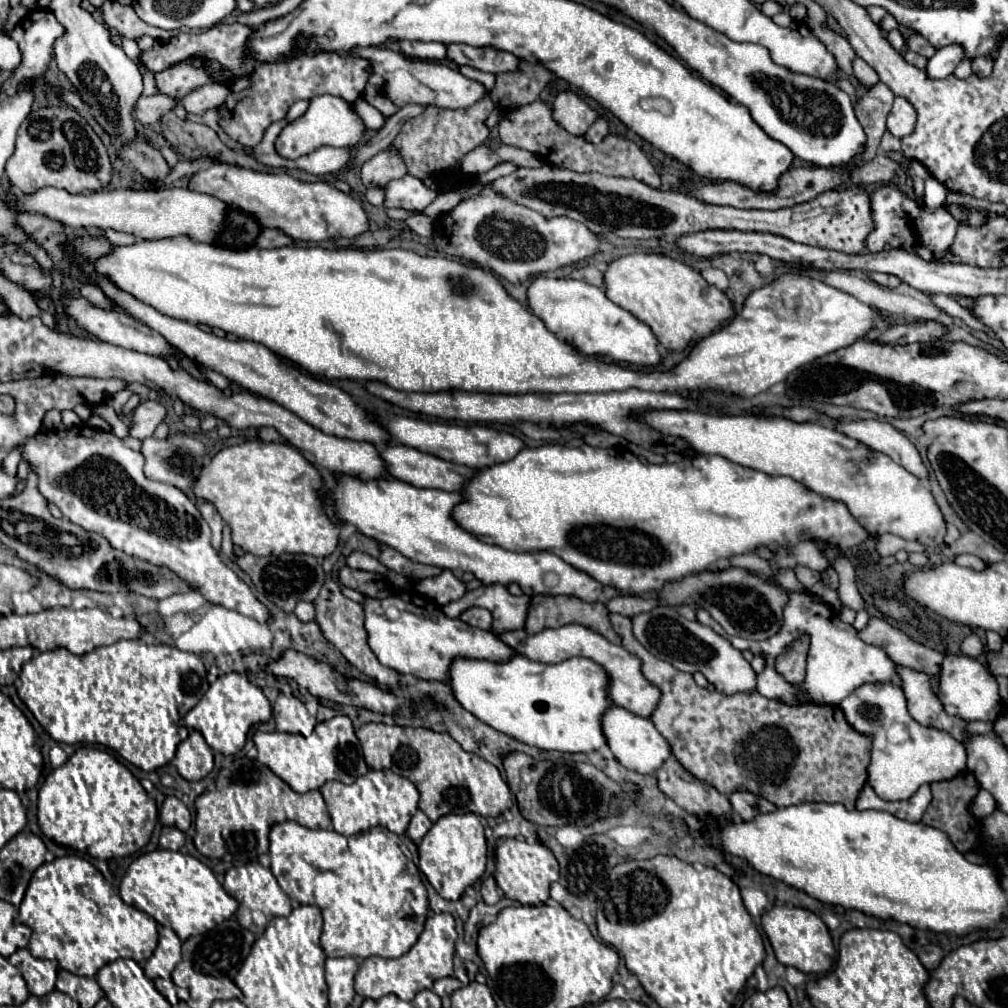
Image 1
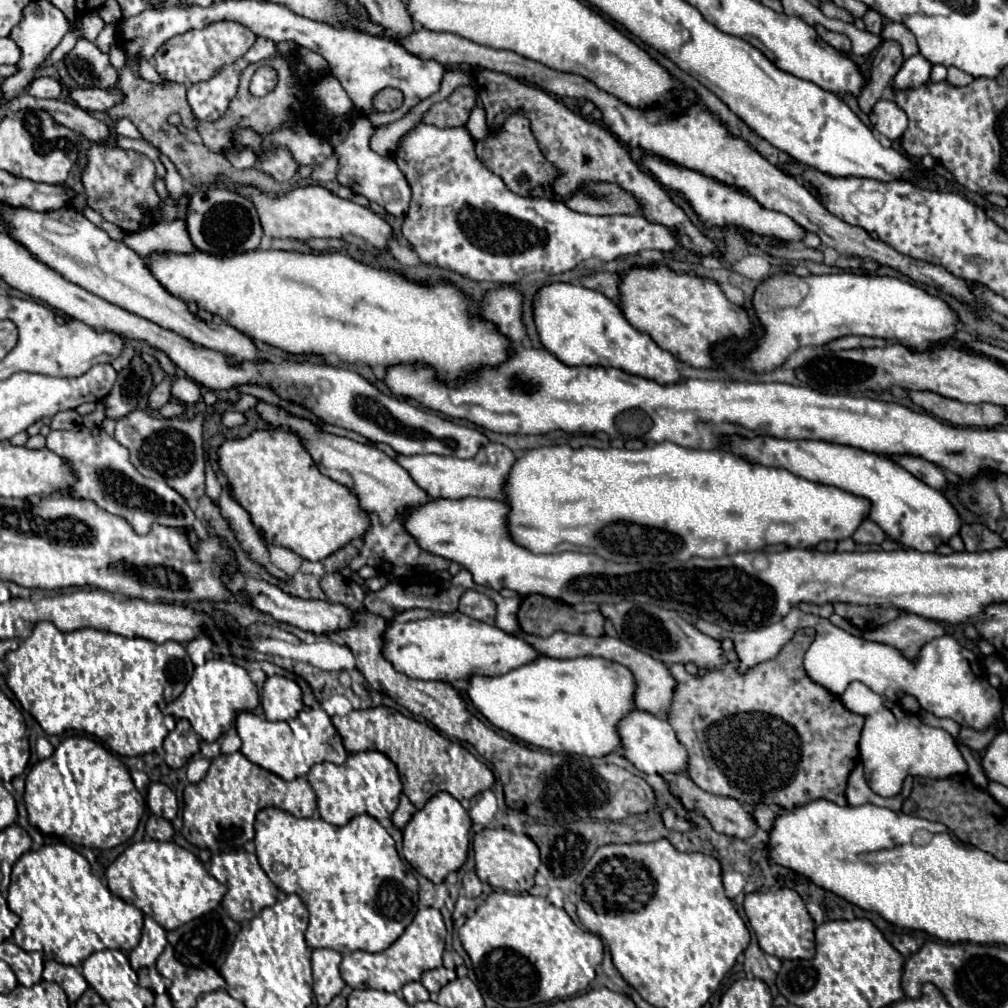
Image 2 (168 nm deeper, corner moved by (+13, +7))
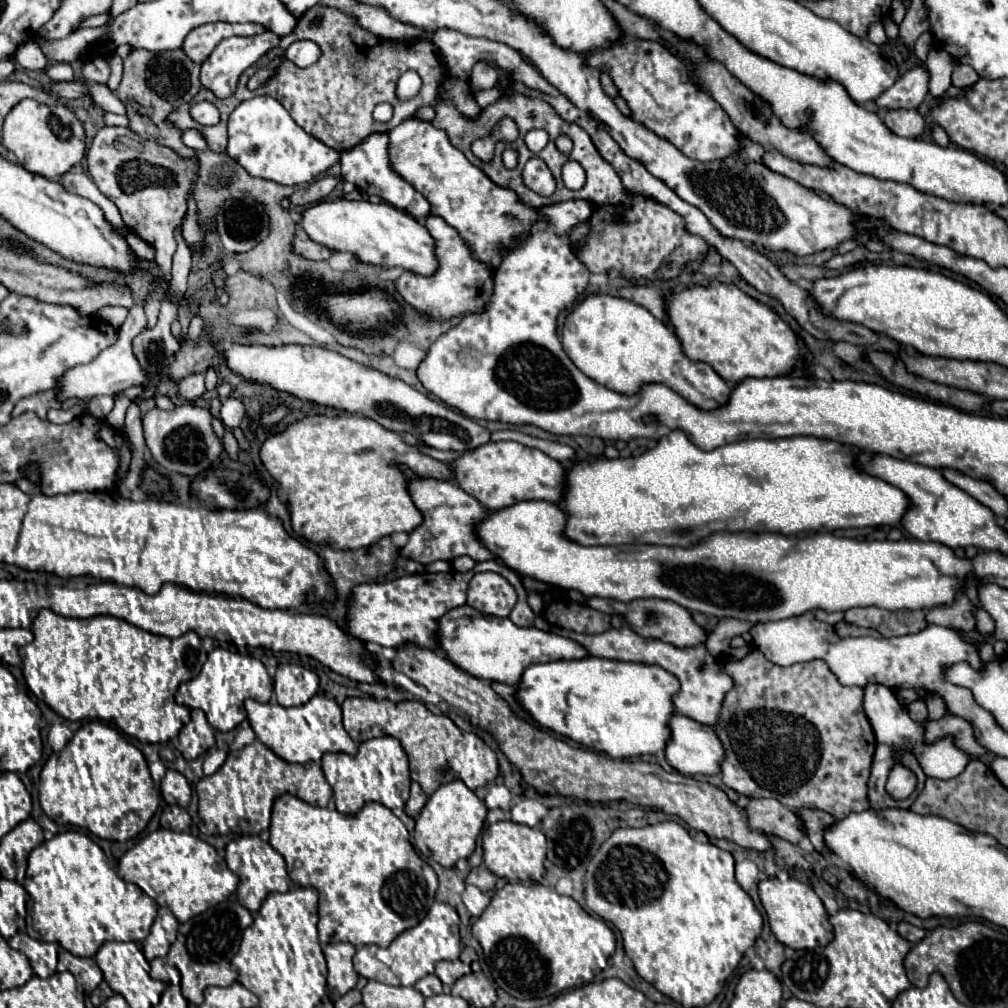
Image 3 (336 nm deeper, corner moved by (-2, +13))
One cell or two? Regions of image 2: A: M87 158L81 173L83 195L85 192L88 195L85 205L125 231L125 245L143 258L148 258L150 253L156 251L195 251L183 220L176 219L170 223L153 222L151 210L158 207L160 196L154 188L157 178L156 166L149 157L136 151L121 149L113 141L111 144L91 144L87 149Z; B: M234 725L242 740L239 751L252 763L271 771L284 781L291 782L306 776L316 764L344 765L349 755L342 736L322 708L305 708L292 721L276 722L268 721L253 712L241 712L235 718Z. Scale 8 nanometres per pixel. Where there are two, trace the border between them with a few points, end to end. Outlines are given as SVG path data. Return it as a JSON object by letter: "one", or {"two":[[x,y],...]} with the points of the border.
{"A":{"two":[[152,223],[142,229],[125,234]]},"B":"one"}

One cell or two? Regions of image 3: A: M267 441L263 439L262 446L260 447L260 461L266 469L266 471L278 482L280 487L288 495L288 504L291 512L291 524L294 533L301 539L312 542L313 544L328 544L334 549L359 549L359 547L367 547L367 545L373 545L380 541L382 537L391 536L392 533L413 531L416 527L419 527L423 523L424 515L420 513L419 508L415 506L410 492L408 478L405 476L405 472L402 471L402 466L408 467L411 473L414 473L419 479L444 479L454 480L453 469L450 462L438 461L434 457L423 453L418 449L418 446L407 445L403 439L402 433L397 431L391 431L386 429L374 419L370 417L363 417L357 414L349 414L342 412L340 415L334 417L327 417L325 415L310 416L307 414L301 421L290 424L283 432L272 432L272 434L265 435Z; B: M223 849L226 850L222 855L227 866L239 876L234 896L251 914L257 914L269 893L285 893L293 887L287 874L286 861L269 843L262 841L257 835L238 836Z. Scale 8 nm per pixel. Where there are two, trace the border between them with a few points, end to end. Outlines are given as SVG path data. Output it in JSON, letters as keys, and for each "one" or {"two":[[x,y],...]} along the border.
{"A":"one","B":"one"}

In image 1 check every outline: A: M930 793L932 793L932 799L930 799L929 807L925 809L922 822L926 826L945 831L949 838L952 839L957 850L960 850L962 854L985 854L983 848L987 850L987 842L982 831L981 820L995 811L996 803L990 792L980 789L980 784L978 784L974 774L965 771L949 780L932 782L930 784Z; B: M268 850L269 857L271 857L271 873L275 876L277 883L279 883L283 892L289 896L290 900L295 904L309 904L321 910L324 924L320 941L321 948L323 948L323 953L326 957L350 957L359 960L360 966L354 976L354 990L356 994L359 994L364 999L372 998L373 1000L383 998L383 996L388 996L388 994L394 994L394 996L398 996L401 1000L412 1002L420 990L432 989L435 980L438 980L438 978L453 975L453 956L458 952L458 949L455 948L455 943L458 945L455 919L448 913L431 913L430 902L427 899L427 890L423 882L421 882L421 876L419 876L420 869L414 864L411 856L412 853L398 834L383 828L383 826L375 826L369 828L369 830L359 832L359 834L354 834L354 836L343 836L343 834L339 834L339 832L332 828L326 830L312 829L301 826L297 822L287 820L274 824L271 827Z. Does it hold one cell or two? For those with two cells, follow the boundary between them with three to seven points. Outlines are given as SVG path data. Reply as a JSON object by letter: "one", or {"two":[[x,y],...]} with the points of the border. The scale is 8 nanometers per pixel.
{"A":{"two":[[980,789],[970,806],[970,810],[980,820]]},"B":{"two":[[431,913],[427,916],[417,939],[405,953],[394,958],[370,955],[359,960]]}}

